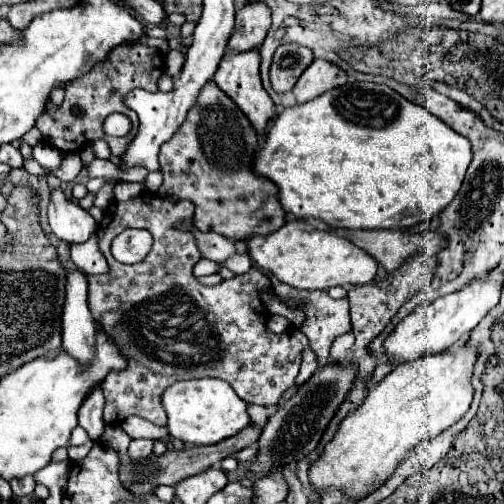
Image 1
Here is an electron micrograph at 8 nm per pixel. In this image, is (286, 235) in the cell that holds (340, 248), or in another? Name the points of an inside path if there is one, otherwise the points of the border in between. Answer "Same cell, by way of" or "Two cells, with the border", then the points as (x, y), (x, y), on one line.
Same cell, by way of (312, 244), (293, 239)

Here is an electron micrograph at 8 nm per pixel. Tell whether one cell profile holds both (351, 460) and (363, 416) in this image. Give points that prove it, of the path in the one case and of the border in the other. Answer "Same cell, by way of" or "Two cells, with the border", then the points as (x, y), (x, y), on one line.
Same cell, by way of (359, 438)

